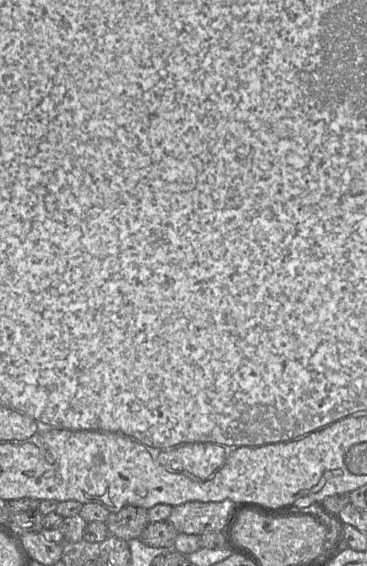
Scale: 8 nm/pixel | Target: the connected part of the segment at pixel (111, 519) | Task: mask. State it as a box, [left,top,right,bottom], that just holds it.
[105,506,149,541]

